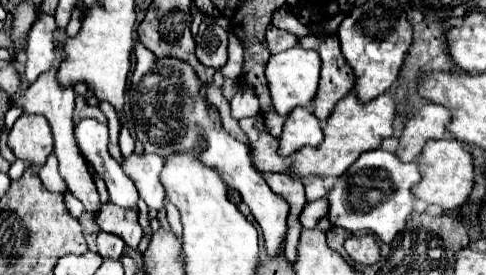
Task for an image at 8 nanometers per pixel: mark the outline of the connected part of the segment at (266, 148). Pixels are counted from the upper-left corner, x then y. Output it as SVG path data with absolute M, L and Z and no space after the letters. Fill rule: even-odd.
M247 117L239 121L241 129L247 133L253 147L253 165L257 171L279 171L291 175L291 157L281 157L277 153L277 139L265 133L263 117Z

